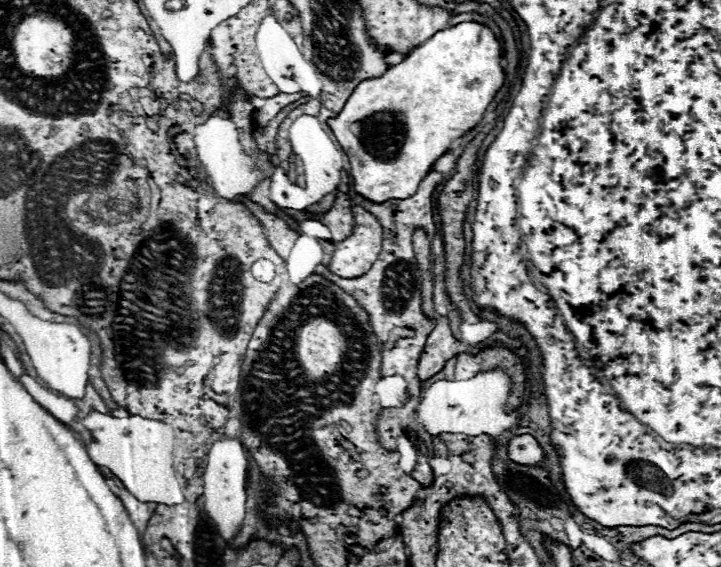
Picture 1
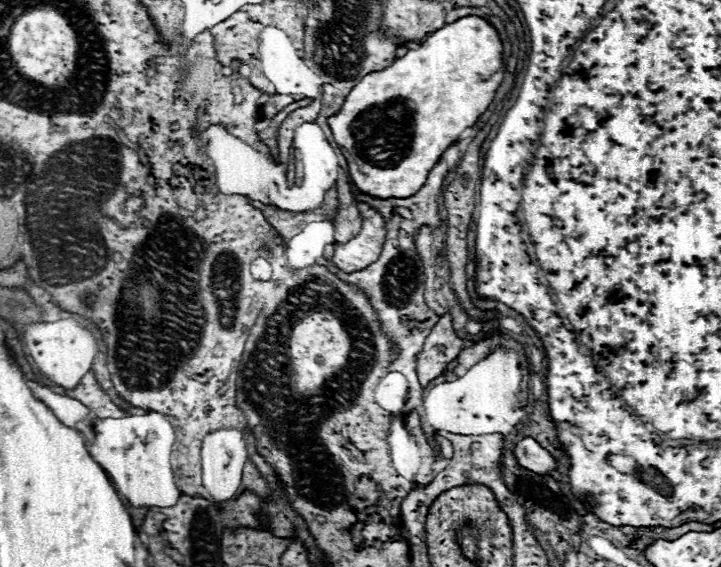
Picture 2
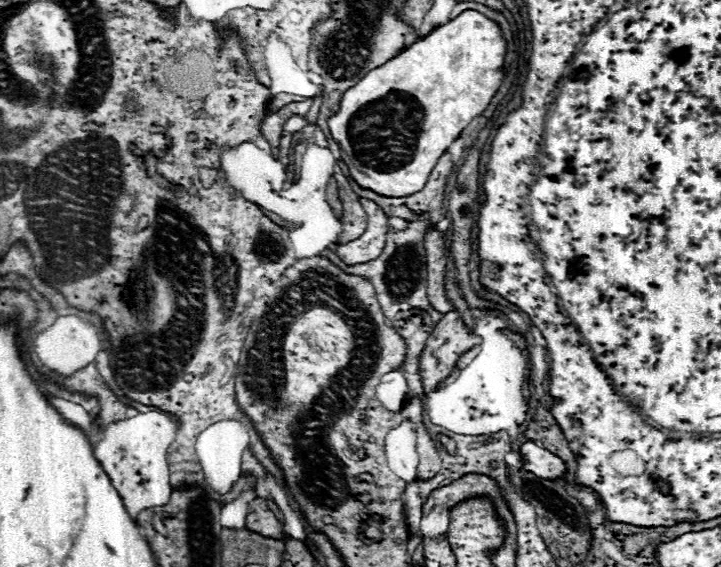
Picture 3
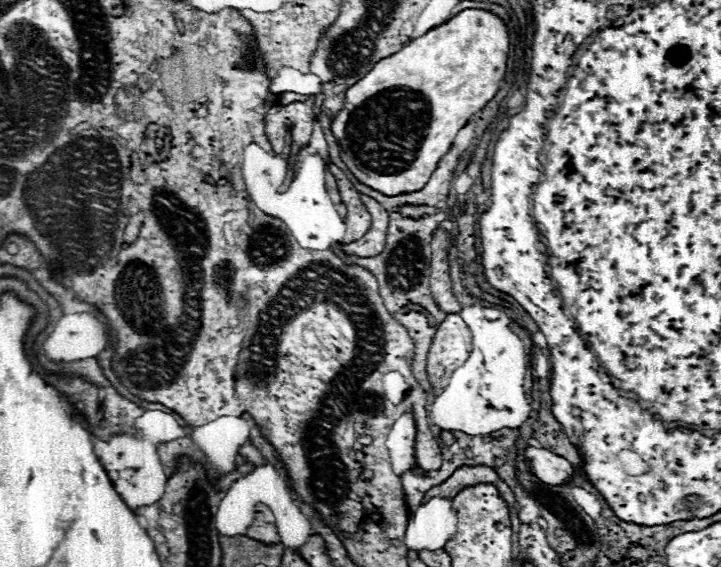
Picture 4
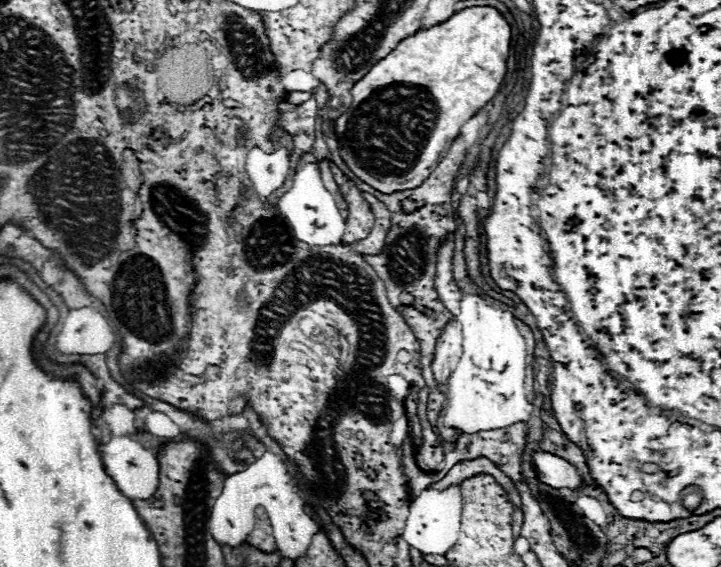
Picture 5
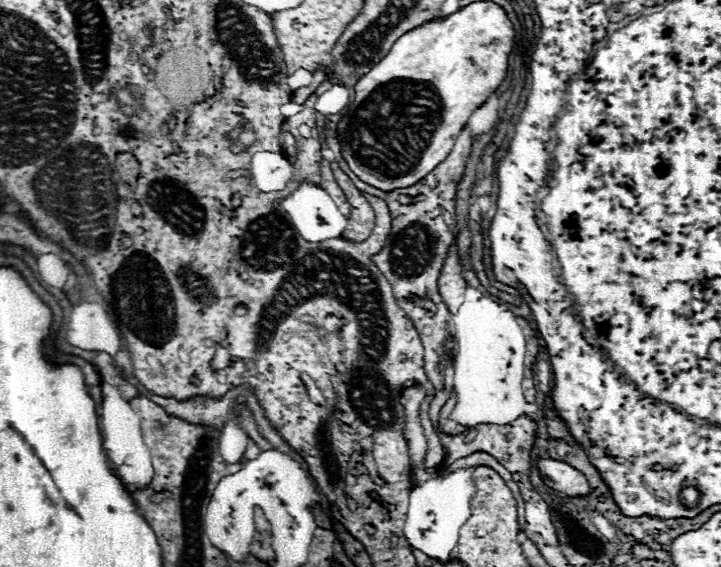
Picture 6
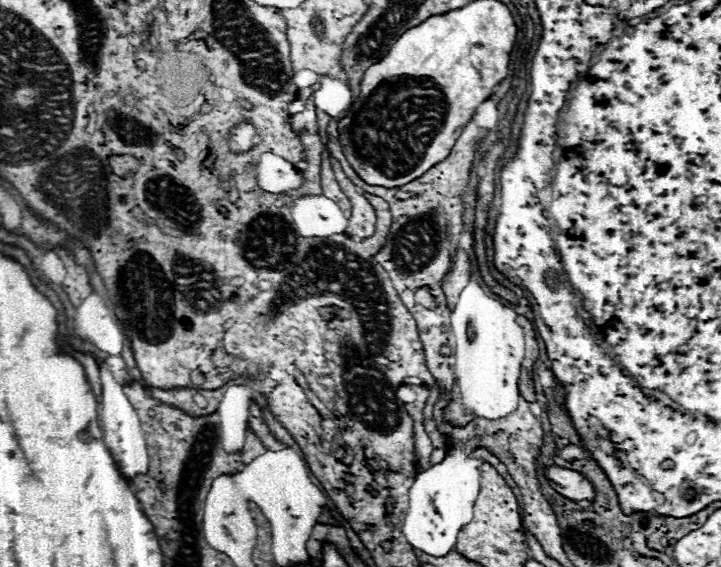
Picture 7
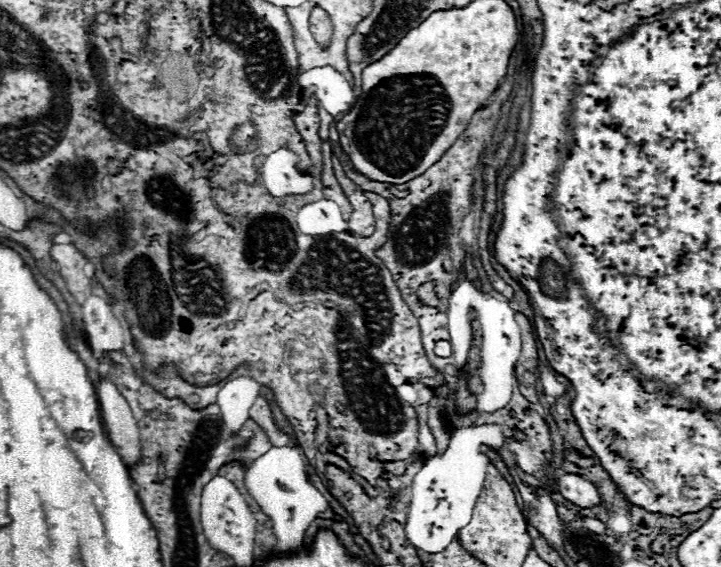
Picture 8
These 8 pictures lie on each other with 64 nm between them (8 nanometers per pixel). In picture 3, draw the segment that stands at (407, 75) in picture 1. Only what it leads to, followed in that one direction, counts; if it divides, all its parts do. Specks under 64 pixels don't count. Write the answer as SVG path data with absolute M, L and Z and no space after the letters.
M466 10L462 14L458 14L454 20L450 20L448 24L442 24L438 28L434 28L430 34L426 34L424 38L420 38L418 42L406 46L400 54L396 54L392 60L388 60L386 64L382 64L380 68L374 68L372 72L368 72L356 86L352 86L344 96L342 96L342 102L340 102L340 110L328 120L328 126L330 126L330 132L332 132L332 138L340 144L340 150L342 150L342 160L346 162L346 166L350 168L350 174L352 178L362 186L362 188L368 188L380 196L410 196L418 190L424 188L424 184L428 182L428 176L432 172L432 168L436 166L438 158L448 150L448 146L460 136L460 132L470 124L472 118L480 116L486 106L490 104L490 100L494 98L494 94L498 92L500 88L500 82L502 82L502 76L504 76L504 56L506 56L506 38L504 38L504 32L502 28L486 18L484 14L476 12L476 10Z

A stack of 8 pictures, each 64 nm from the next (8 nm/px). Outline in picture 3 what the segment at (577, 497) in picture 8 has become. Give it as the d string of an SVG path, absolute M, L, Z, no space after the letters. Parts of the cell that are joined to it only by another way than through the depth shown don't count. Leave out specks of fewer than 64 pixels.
M530 440L520 446L520 456L522 456L524 468L528 468L528 472L544 480L558 480L566 472L566 462L562 458L548 452L546 448L536 446Z

